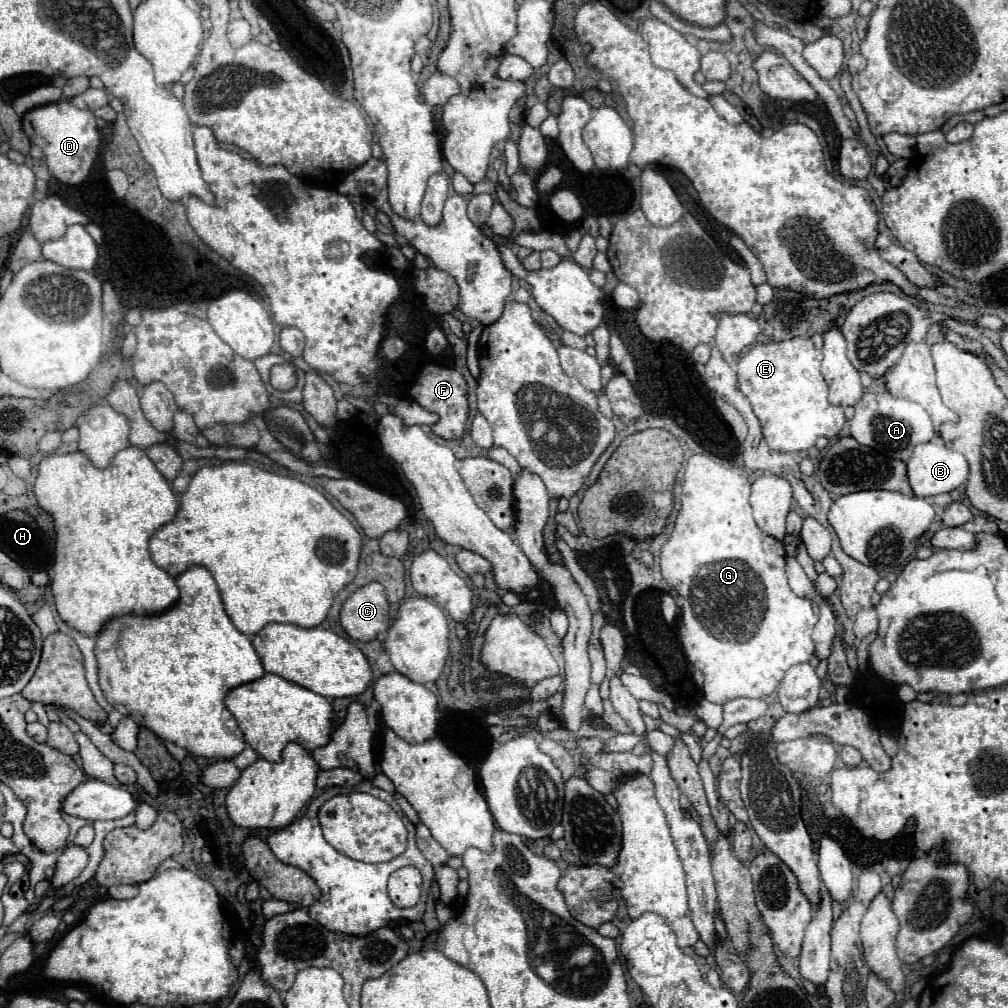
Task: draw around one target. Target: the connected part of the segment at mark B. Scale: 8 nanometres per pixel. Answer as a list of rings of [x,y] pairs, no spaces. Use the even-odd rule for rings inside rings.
[[[927,441],[915,447],[911,459],[907,461],[907,475],[917,497],[933,497],[939,493],[951,493],[961,487],[967,481],[969,463],[961,453],[949,449],[943,441]]]

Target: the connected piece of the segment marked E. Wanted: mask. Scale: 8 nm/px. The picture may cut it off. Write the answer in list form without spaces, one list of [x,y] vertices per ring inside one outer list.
[[[809,337],[755,343],[741,355],[737,369],[739,391],[749,399],[771,449],[783,453],[803,451],[811,449],[817,437],[833,439],[841,433],[845,425],[843,407],[831,405],[827,399],[827,383],[819,371],[821,359],[823,353],[815,349]]]

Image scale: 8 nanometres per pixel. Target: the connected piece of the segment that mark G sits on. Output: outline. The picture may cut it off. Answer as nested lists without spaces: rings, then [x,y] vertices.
[[[707,452],[693,455],[687,461],[683,493],[681,498],[678,496],[681,511],[671,537],[661,549],[663,579],[683,599],[679,641],[687,661],[705,675],[703,697],[719,705],[737,697],[765,699],[773,695],[791,665],[813,657],[811,631],[819,619],[811,601],[797,597],[787,585],[785,545],[763,533],[751,515],[751,481],[741,471],[729,469],[727,458],[722,458],[726,461],[723,467],[721,458]]]

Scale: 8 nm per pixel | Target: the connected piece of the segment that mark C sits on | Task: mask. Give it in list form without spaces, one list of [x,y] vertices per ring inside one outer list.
[[[381,583],[357,589],[341,609],[341,627],[357,641],[371,641],[389,627],[389,601]]]

